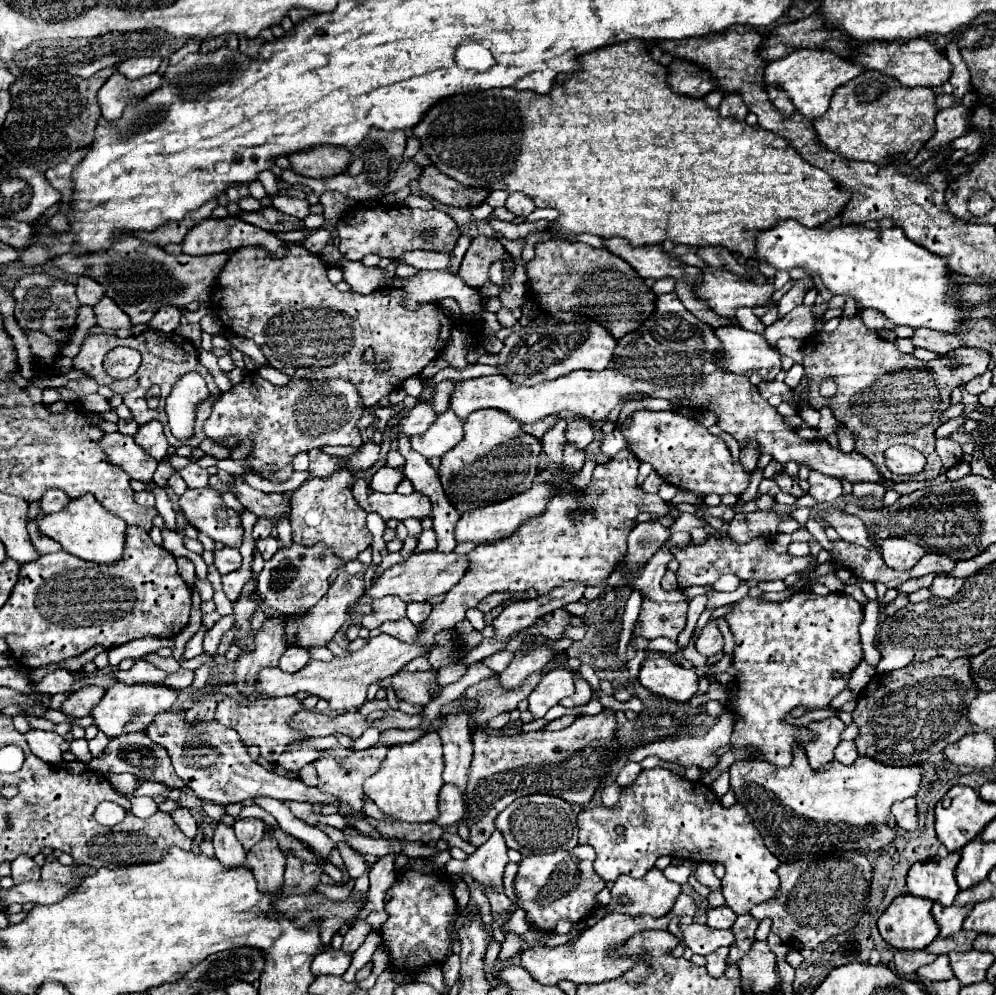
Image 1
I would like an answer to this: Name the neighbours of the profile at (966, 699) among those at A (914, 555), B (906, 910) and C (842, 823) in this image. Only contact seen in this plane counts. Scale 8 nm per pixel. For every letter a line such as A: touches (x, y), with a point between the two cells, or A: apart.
A: apart
B: apart
C: touches (902, 764)

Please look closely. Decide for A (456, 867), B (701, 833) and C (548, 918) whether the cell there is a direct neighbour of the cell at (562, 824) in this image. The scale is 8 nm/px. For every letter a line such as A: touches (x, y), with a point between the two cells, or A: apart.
A: touches (503, 838)
B: touches (578, 828)
C: touches (550, 852)

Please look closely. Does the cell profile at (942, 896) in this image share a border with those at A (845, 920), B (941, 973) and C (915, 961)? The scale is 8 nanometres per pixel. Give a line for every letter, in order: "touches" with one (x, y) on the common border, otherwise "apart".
A: apart
B: apart
C: apart

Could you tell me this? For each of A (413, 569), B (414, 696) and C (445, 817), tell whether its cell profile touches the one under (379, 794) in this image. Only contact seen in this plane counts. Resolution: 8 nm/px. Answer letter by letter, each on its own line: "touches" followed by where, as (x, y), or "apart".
A: apart
B: apart
C: touches (437, 801)

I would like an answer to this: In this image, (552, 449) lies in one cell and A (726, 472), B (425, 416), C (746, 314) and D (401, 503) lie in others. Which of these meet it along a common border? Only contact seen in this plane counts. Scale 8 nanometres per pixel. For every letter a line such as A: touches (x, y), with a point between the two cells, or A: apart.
A: apart
B: apart
C: apart
D: apart

